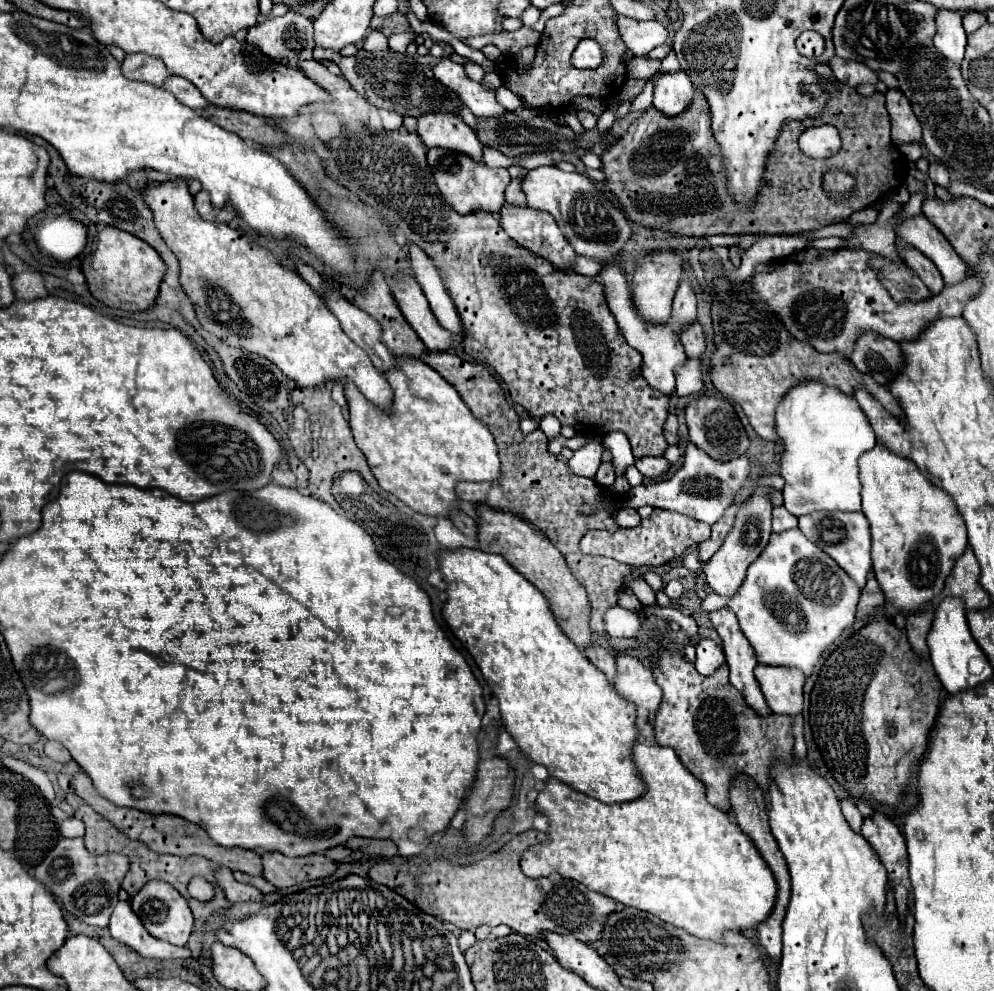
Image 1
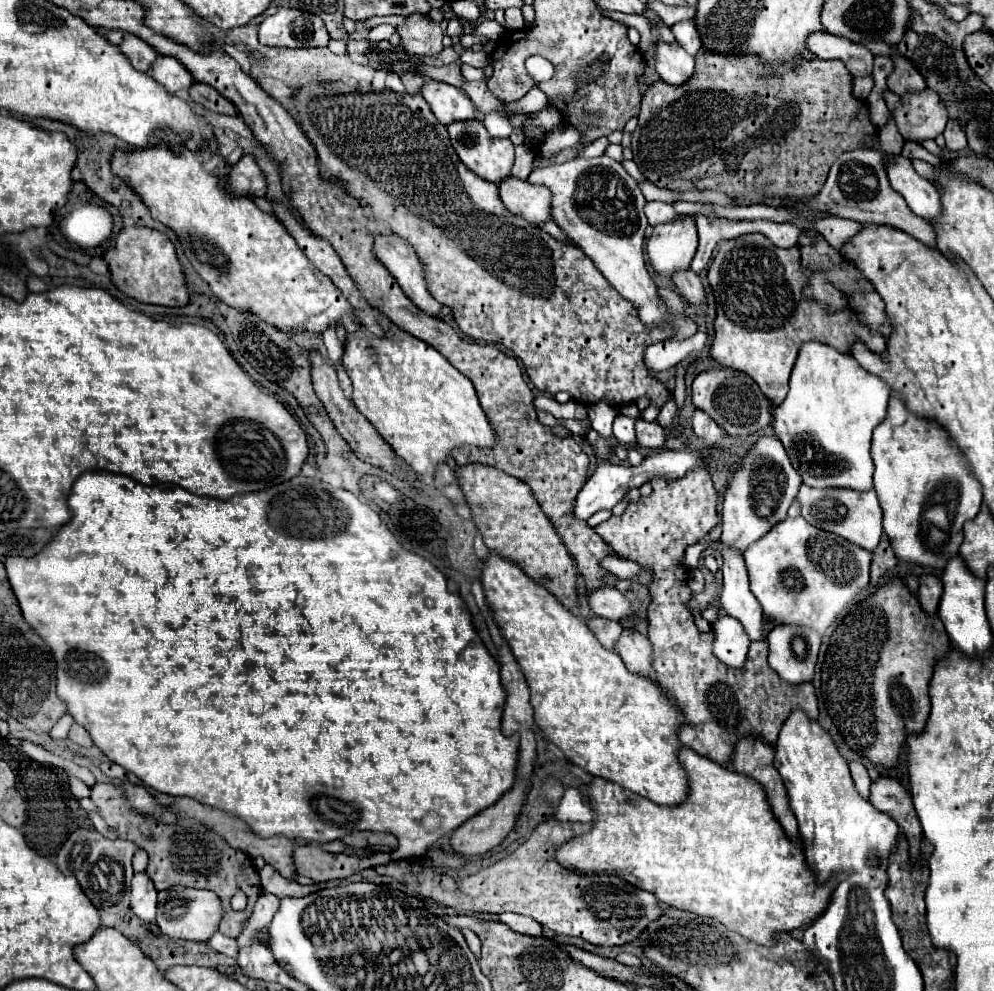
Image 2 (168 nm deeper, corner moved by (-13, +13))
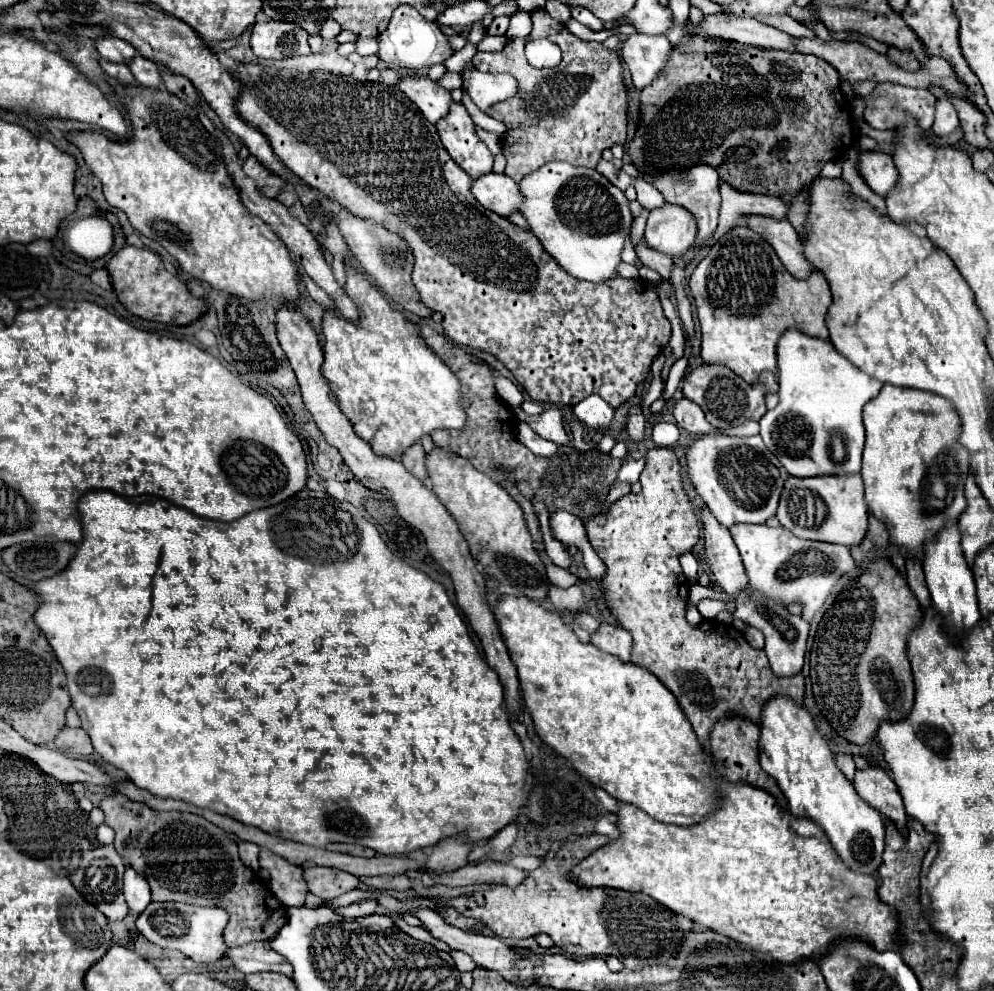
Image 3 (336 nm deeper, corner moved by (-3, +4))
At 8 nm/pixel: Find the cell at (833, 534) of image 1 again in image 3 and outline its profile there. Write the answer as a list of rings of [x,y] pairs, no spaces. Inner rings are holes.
[[[859,474],[803,480],[789,476],[781,494],[777,518],[781,526],[791,530],[797,538],[857,546],[867,534],[867,504],[863,500],[863,480]]]

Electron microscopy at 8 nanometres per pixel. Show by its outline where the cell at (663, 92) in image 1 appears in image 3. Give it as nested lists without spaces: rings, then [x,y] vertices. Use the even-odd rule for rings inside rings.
[[[635,34],[629,36],[621,46],[621,58],[627,64],[635,88],[649,86],[663,68],[667,68],[667,60],[671,54],[671,44],[665,36],[645,36]]]

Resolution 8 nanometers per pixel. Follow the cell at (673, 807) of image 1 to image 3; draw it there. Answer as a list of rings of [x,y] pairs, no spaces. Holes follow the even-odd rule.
[[[721,780],[719,782],[719,806],[715,812],[711,812],[705,820],[693,824],[693,826],[673,826],[673,824],[663,824],[663,822],[657,822],[653,820],[651,816],[647,816],[643,810],[635,808],[633,804],[627,804],[627,802],[619,802],[617,806],[617,830],[619,830],[619,836],[615,840],[611,840],[609,844],[605,844],[603,848],[597,848],[595,852],[591,852],[591,856],[583,858],[573,870],[571,870],[571,878],[575,878],[577,884],[583,884],[583,886],[609,886],[609,888],[619,888],[619,890],[627,890],[627,892],[643,892],[647,896],[651,896],[653,900],[659,900],[659,904],[665,904],[665,908],[671,908],[671,912],[679,912],[683,916],[687,916],[689,920],[695,920],[695,924],[703,926],[703,928],[709,928],[713,932],[719,932],[727,938],[733,938],[735,942],[741,942],[757,952],[763,952],[767,956],[771,956],[773,960],[777,962],[795,962],[799,958],[811,958],[811,956],[821,956],[827,952],[827,948],[839,938],[839,936],[863,936],[863,940],[871,942],[875,948],[881,948],[881,950],[889,950],[893,948],[893,942],[895,942],[895,928],[897,928],[897,916],[895,916],[895,910],[887,904],[883,904],[875,892],[875,878],[873,876],[865,876],[865,874],[855,874],[851,872],[841,860],[839,856],[835,854],[831,842],[827,840],[827,836],[823,834],[823,830],[803,818],[803,820],[797,820],[793,814],[789,812],[781,812],[775,798],[767,792],[763,792],[761,788],[755,788],[755,786],[749,786],[749,784],[735,784],[735,782],[727,782],[727,780]]]

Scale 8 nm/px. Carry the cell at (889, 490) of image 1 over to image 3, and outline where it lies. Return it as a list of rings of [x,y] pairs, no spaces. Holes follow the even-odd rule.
[[[883,386],[879,396],[863,408],[863,422],[867,430],[861,476],[865,482],[865,502],[873,516],[887,526],[889,538],[895,546],[917,554],[927,542],[933,542],[949,520],[957,520],[965,508],[965,478],[969,472],[967,450],[957,442],[959,416],[949,400],[897,386]]]

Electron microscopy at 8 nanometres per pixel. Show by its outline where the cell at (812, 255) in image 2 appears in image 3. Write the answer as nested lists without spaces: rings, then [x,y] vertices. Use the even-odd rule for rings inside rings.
[[[749,216],[747,226],[773,246],[783,266],[795,278],[801,280],[815,272],[815,266],[811,266],[811,262],[803,254],[803,240],[789,224],[789,220],[769,220],[765,216]]]

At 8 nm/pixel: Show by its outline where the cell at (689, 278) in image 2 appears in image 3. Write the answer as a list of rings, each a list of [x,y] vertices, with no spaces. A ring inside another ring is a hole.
[[[641,242],[641,244],[639,244],[635,250],[637,250],[639,260],[641,260],[641,262],[643,262],[647,268],[651,268],[651,270],[655,270],[655,272],[659,272],[661,280],[669,280],[669,278],[671,278],[673,260],[671,260],[669,256],[659,254],[659,252],[655,252],[655,250],[647,248],[643,242]]]

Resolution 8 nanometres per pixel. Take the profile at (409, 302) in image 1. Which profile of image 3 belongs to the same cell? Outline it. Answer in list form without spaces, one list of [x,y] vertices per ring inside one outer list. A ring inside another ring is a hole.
[[[343,210],[335,216],[335,222],[351,250],[351,254],[355,256],[355,260],[359,262],[359,266],[363,268],[365,274],[369,274],[373,278],[373,282],[389,294],[391,300],[395,300],[397,304],[401,304],[405,310],[417,314],[417,316],[429,316],[429,310],[423,306],[423,302],[419,300],[419,292],[415,290],[413,282],[411,282],[411,270],[413,270],[413,254],[407,246],[405,240],[401,240],[397,234],[387,232],[383,226],[373,224],[369,220],[361,220],[357,216],[353,216],[351,212]]]

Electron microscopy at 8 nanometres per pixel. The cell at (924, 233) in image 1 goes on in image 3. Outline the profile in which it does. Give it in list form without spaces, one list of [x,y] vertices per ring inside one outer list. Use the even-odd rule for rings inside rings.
[[[859,150],[859,172],[871,190],[879,196],[889,196],[889,192],[899,182],[899,172],[887,152],[861,152]]]

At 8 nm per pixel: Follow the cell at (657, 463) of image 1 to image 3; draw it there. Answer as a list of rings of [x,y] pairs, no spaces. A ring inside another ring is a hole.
[[[633,406],[629,410],[627,434],[629,434],[631,442],[641,442],[645,438],[645,418],[643,418],[643,412],[637,406]]]

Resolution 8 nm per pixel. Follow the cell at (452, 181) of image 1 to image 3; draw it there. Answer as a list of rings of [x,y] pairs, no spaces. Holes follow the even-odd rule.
[[[451,104],[449,114],[437,122],[439,138],[449,156],[473,178],[493,170],[493,154],[475,132],[475,124],[463,104]]]

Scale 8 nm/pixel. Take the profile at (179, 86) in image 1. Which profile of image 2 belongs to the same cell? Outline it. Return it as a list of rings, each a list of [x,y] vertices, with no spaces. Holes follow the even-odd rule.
[[[163,55],[155,59],[147,75],[151,75],[157,83],[161,83],[169,93],[175,93],[179,89],[189,89],[195,81],[193,75],[189,75],[189,71],[177,59]]]

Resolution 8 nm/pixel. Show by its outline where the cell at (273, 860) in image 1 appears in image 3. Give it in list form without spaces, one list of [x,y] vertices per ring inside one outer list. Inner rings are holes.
[[[313,866],[313,868],[303,868],[303,880],[315,896],[323,900],[337,898],[353,888],[359,888],[361,882],[357,876],[351,876],[349,872],[335,870],[335,868],[325,868],[325,866]]]

